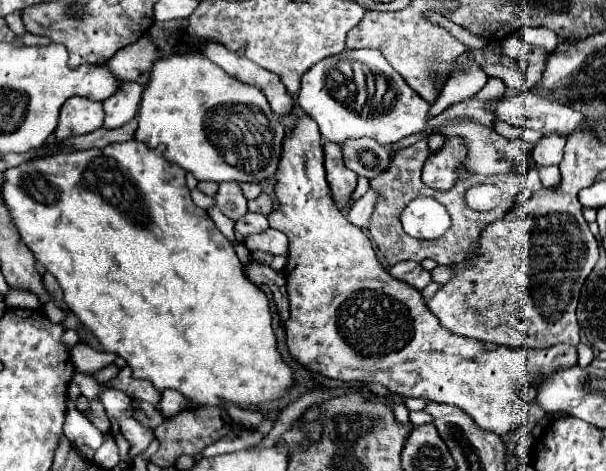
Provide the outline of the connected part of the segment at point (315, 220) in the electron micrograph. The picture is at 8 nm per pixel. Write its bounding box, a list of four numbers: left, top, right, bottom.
[268,116,578,436]

